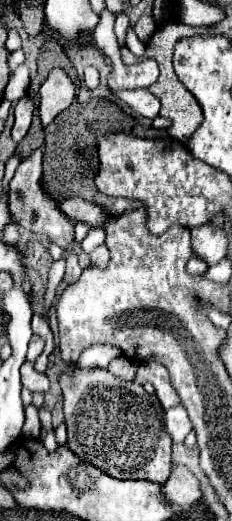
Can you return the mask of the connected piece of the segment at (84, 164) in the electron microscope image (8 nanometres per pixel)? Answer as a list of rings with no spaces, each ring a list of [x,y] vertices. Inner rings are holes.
[[[74,99],[72,105],[68,109],[64,109],[56,117],[56,121],[52,121],[52,125],[48,125],[48,129],[44,131],[44,157],[42,157],[42,165],[44,165],[44,169],[42,169],[42,189],[44,189],[44,193],[52,201],[82,197],[84,201],[90,201],[90,203],[98,205],[100,209],[104,209],[110,215],[120,215],[124,211],[138,209],[140,201],[104,197],[96,189],[94,177],[98,175],[100,161],[98,161],[98,153],[96,153],[96,141],[88,133],[86,125],[104,125],[104,127],[108,127],[108,131],[116,131],[116,133],[122,131],[126,135],[138,135],[138,137],[156,135],[156,129],[154,131],[146,129],[134,117],[126,115],[116,103],[112,103],[108,99],[92,99],[88,103],[80,103],[78,99]]]

